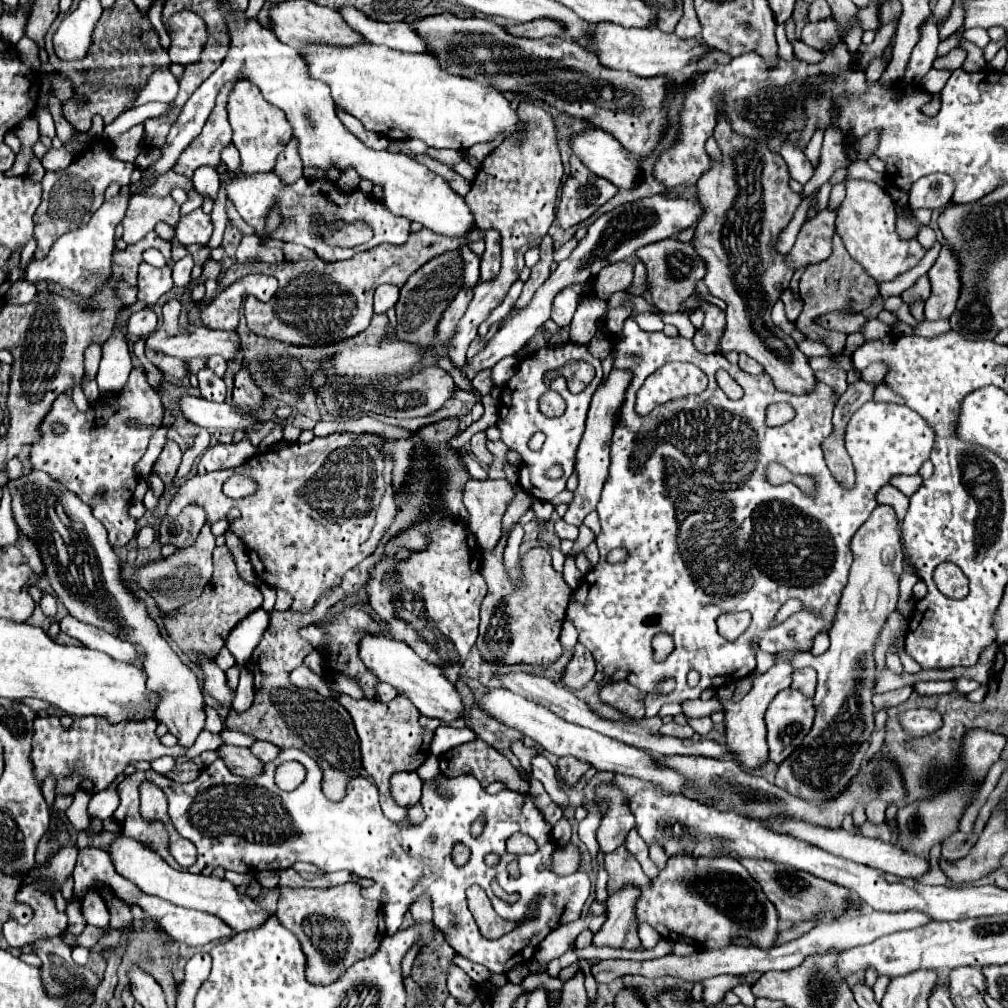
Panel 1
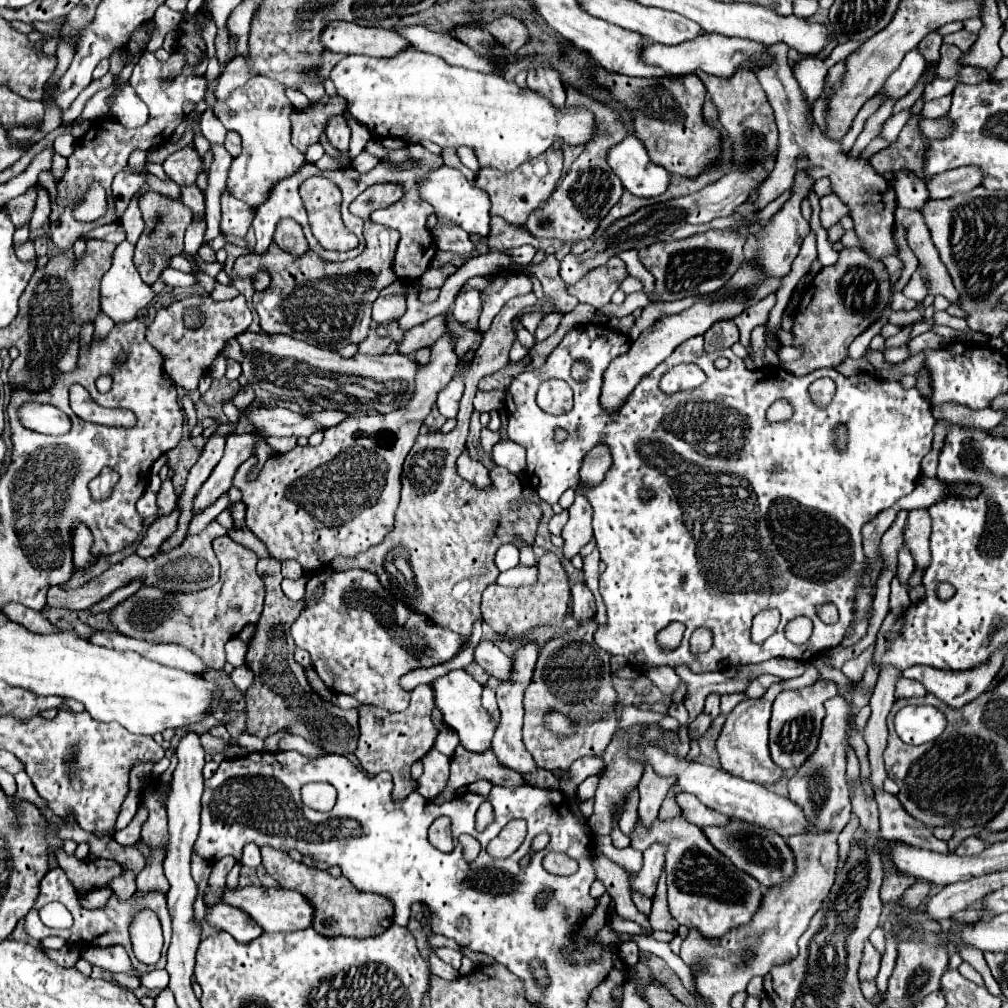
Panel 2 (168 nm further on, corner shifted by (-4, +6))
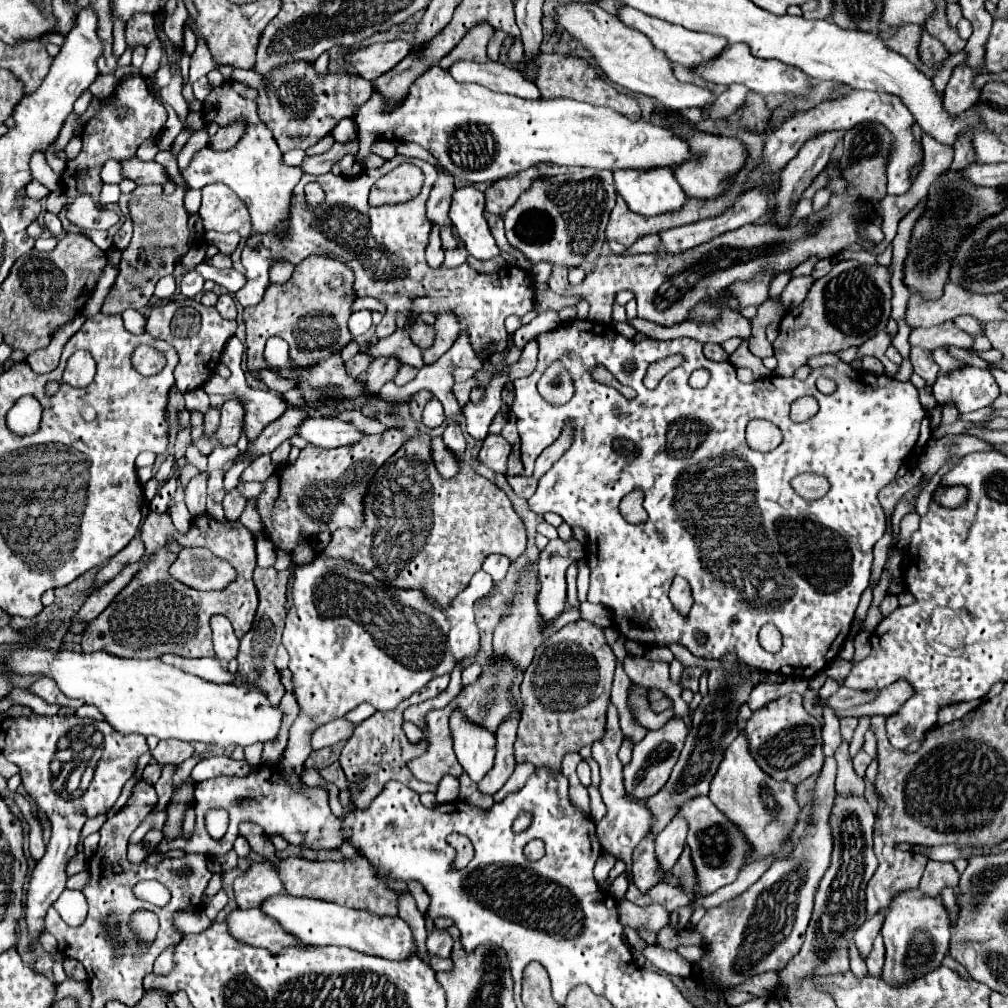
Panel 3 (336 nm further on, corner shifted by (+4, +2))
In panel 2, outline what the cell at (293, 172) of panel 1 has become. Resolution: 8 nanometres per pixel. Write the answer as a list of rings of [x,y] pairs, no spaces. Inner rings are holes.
[[[326,95],[320,101],[312,101],[312,107],[308,113],[294,113],[292,115],[292,145],[304,153],[308,145],[316,143],[320,133],[326,127],[328,117],[332,115],[342,115],[346,109],[346,101],[336,95],[330,97]]]

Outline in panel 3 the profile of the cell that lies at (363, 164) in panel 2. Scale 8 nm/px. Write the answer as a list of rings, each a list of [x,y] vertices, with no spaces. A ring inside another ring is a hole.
[[[438,65],[430,67],[424,75],[414,81],[410,95],[392,111],[384,111],[384,99],[378,93],[358,109],[354,117],[358,125],[360,151],[356,157],[366,157],[370,145],[378,139],[386,141],[414,141],[430,151],[438,163],[452,173],[454,177],[468,183],[494,183],[506,179],[514,173],[520,173],[538,163],[556,163],[556,165],[576,165],[576,167],[594,167],[594,169],[636,169],[650,171],[658,167],[676,169],[678,165],[692,161],[694,153],[686,139],[676,135],[672,129],[646,121],[630,121],[610,107],[594,107],[588,103],[578,103],[570,99],[518,99],[506,93],[494,93],[476,83],[458,83],[448,71],[442,71]]]

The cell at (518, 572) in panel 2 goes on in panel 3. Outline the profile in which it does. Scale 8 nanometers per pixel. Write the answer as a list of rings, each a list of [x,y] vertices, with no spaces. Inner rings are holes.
[[[320,553],[314,561],[296,565],[292,583],[292,607],[286,613],[282,643],[286,645],[286,651],[290,655],[288,669],[292,671],[292,685],[300,705],[300,715],[290,727],[284,759],[278,767],[286,783],[294,791],[300,791],[304,787],[302,771],[308,755],[312,753],[312,733],[318,727],[344,717],[360,703],[370,703],[378,711],[390,711],[402,699],[410,697],[414,691],[424,687],[428,681],[452,673],[458,661],[476,653],[480,637],[478,627],[474,623],[472,605],[476,599],[488,593],[490,587],[490,575],[480,569],[472,577],[470,585],[460,595],[456,595],[448,607],[442,607],[424,591],[384,585],[374,575],[364,571],[358,563],[346,561],[342,557],[326,557]]]

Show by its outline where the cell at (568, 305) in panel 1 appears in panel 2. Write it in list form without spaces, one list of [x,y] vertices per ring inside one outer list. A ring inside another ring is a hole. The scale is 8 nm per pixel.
[[[554,311],[554,313],[546,315],[540,323],[540,333],[536,333],[536,341],[544,341],[546,337],[550,337],[558,329],[562,317],[564,317],[564,311]]]

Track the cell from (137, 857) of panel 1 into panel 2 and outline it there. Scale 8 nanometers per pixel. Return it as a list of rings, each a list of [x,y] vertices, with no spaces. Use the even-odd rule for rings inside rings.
[[[256,885],[236,887],[236,889],[224,887],[220,901],[248,913],[250,919],[256,921],[268,933],[306,929],[306,927],[310,927],[310,919],[312,919],[310,903],[306,903],[306,899],[300,893],[288,891],[288,889],[264,889],[264,887],[256,887]]]

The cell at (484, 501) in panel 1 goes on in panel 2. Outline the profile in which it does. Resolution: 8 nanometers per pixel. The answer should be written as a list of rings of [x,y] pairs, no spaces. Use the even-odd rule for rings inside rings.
[[[466,451],[458,457],[458,475],[464,477],[466,481],[470,481],[472,485],[476,485],[478,489],[482,489],[482,487],[490,487],[490,483],[492,483],[492,479],[490,479],[490,471],[488,471],[482,463],[470,459]]]

